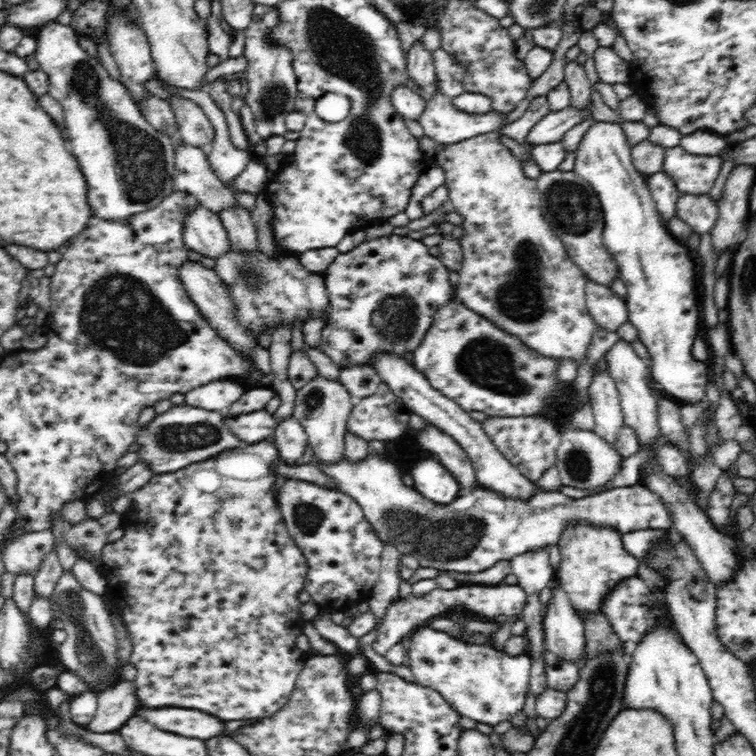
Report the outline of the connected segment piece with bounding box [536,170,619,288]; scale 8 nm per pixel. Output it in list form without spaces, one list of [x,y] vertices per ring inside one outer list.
[[[559,170],[543,172],[536,182],[538,193],[542,197],[542,213],[564,244],[568,257],[584,271],[587,278],[609,288],[614,279],[619,279],[619,270],[603,244],[604,216],[590,184],[574,171]]]

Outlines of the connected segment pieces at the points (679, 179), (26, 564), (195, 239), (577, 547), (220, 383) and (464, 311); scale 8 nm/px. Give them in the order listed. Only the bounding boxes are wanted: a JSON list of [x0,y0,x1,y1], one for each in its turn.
[[662,145,722,196],[1,529,54,575],[183,206,232,260],[555,523,639,615],[185,378,246,412],[409,301,567,417]]

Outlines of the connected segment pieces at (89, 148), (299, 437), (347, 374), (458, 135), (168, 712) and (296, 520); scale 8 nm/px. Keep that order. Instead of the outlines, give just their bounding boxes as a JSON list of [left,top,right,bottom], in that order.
[[34,21,175,221],[274,416,309,466],[339,364,381,400],[418,80,507,148],[135,707,225,740],[277,479,384,614]]

